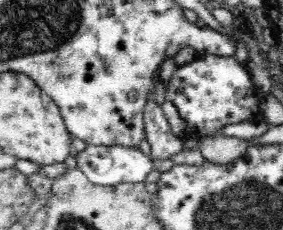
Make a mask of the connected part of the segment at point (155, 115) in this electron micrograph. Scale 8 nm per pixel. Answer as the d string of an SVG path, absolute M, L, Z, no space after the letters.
M154 90L147 95L143 118L152 158L166 159L181 151L183 140L170 132L170 126L162 112L162 106L154 98Z

